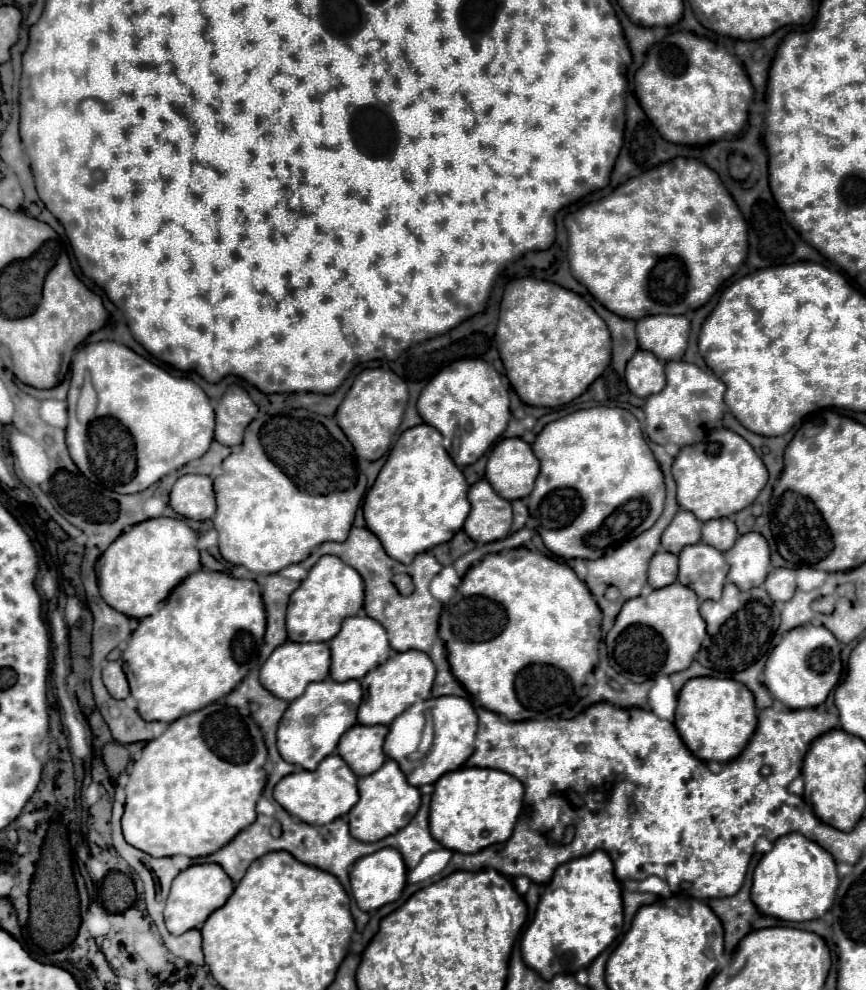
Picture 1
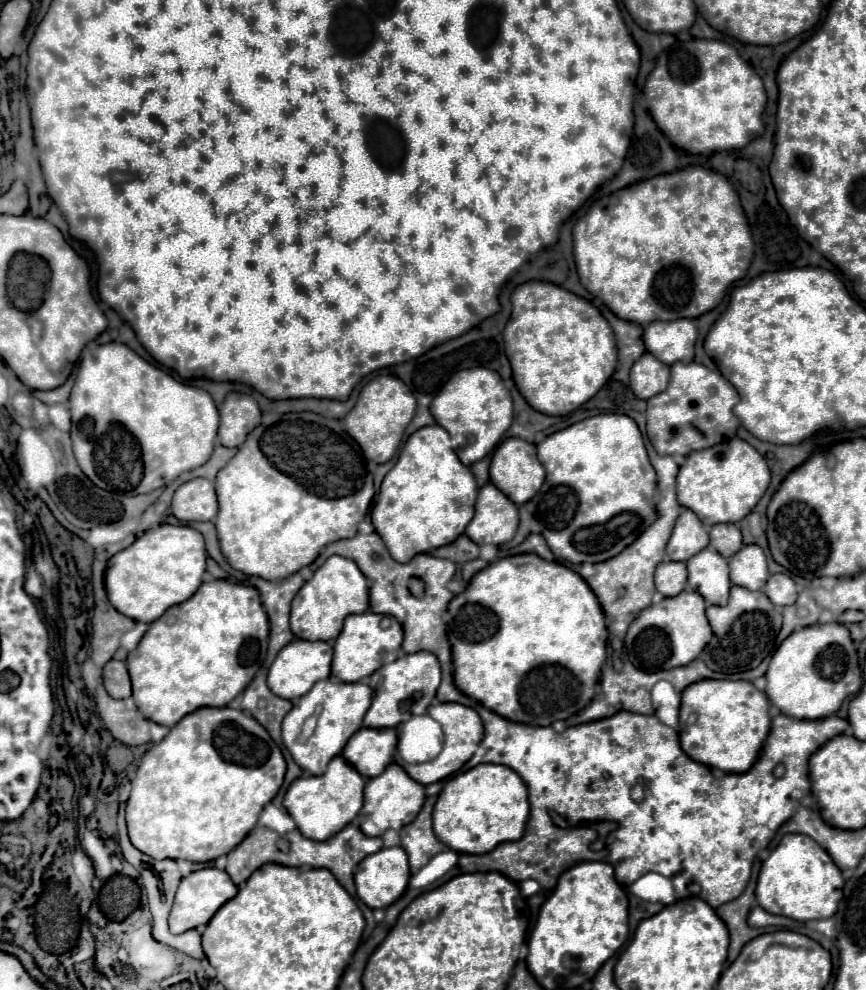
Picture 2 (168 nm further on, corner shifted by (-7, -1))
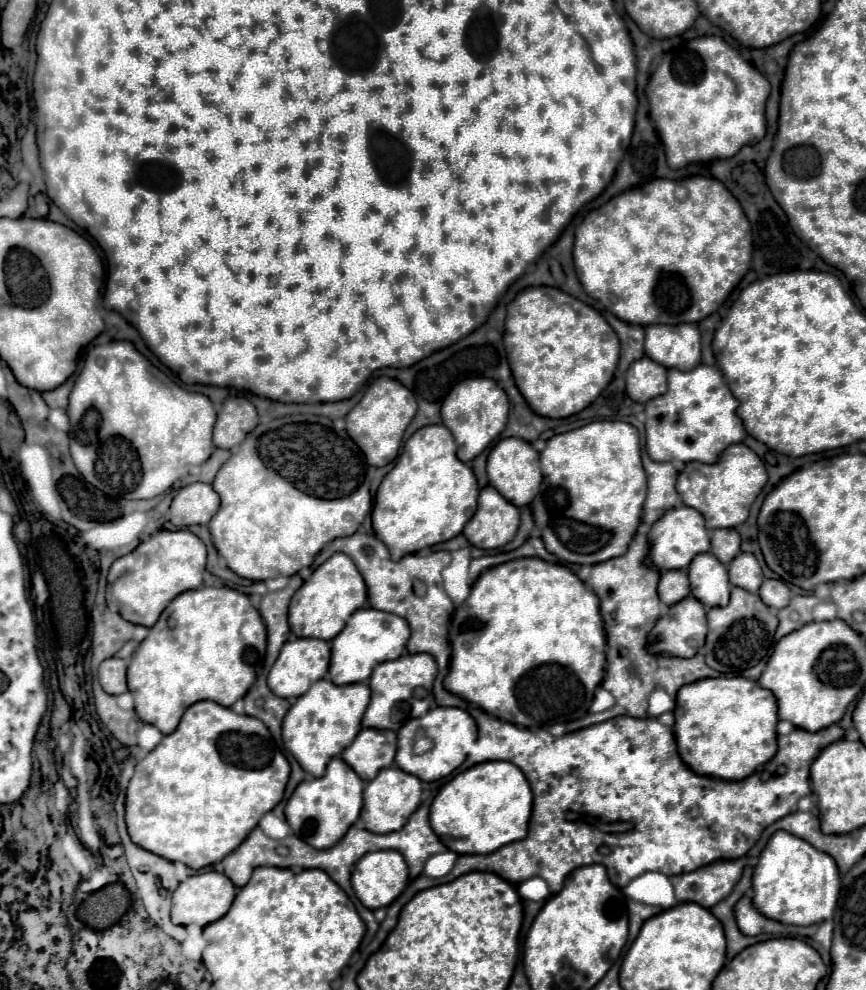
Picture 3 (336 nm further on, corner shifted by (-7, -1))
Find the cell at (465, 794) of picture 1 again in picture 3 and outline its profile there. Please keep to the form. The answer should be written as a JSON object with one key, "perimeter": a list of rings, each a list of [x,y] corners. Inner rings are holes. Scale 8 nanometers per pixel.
{"perimeter":[[[482,762],[460,774],[456,774],[450,782],[442,786],[438,796],[430,806],[430,822],[436,836],[456,854],[490,854],[498,848],[524,840],[528,834],[528,820],[532,812],[532,790],[520,768],[512,762]]]}

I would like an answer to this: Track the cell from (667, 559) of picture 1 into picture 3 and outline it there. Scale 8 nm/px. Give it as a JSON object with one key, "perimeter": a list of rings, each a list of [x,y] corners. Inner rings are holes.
{"perimeter":[[[666,570],[660,574],[658,582],[658,596],[666,606],[672,606],[686,598],[688,590],[688,576],[684,570]]]}

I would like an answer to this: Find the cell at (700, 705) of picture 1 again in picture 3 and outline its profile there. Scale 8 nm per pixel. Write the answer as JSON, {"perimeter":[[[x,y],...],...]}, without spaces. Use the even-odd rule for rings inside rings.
{"perimeter":[[[721,675],[678,690],[674,736],[680,758],[698,774],[744,780],[776,754],[776,698],[741,675]]]}

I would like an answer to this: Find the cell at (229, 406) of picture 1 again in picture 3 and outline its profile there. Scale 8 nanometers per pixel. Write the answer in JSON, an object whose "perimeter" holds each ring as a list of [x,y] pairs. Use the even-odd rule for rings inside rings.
{"perimeter":[[[228,398],[222,404],[218,422],[214,426],[214,444],[218,448],[234,448],[246,438],[248,432],[256,428],[256,424],[258,414],[248,398]]]}

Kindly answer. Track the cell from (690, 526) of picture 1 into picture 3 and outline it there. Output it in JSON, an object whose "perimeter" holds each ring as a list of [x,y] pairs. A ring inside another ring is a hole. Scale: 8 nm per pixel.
{"perimeter":[[[680,506],[680,508],[668,510],[664,514],[664,518],[660,518],[660,522],[656,522],[656,526],[652,526],[648,538],[652,542],[652,552],[648,556],[648,564],[652,562],[658,570],[684,570],[684,568],[688,568],[688,564],[692,562],[692,558],[696,554],[710,550],[710,534],[704,526],[704,518],[698,510],[692,510],[690,506]]]}

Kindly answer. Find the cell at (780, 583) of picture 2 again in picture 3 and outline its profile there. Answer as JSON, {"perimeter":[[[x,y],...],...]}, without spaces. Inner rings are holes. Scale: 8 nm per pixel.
{"perimeter":[[[764,580],[760,586],[760,598],[770,608],[786,608],[790,602],[790,590],[784,580]]]}

